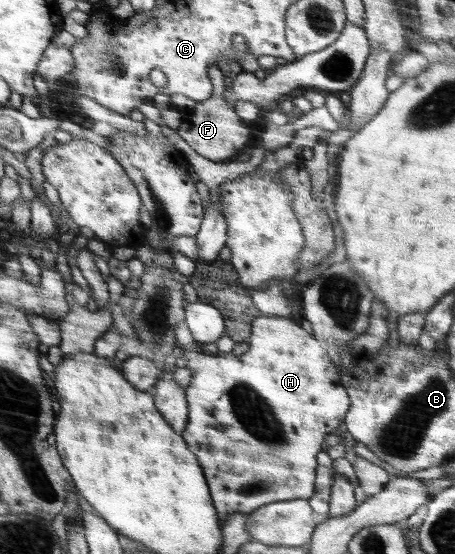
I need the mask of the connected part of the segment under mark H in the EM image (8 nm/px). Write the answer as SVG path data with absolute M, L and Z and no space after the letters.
M260 314L252 322L252 331L250 335L250 348L242 355L232 356L232 354L224 354L224 356L214 356L214 354L203 353L201 344L193 337L193 333L186 326L184 321L180 321L175 328L176 340L180 348L184 350L186 358L186 367L191 370L192 378L190 384L185 390L186 399L188 399L188 423L186 423L185 432L180 434L190 448L194 448L194 452L198 452L198 460L202 460L202 468L206 468L206 476L210 476L210 492L215 508L217 509L219 520L222 525L225 518L234 513L250 514L257 508L266 504L294 499L309 499L316 494L316 478L319 471L316 469L316 452L320 452L320 446L326 438L326 434L330 434L332 430L338 428L338 420L344 420L346 408L352 408L352 402L346 398L346 389L340 384L340 376L334 368L334 364L330 364L327 350L324 350L316 338L312 338L306 330L302 330L298 324L294 324L292 319L281 316L266 316Z

